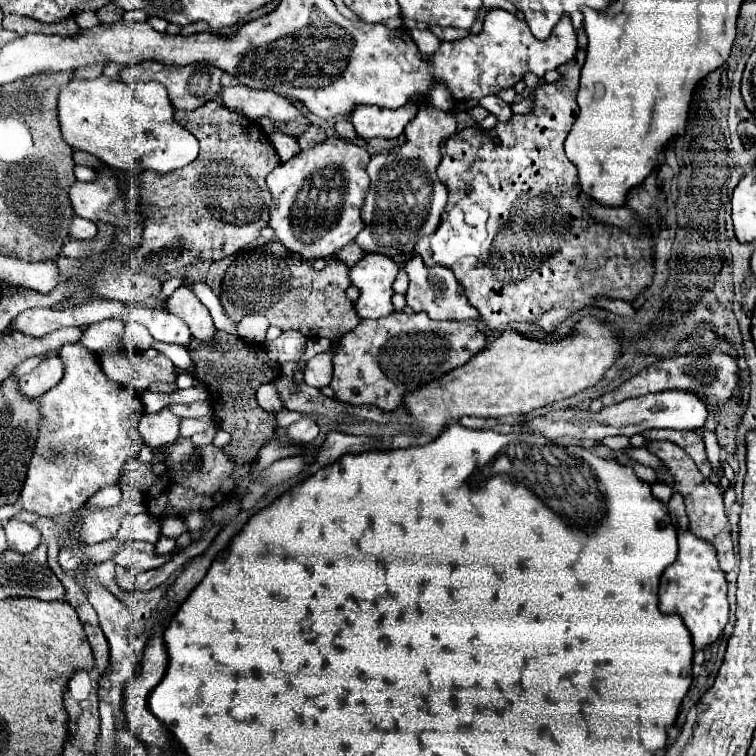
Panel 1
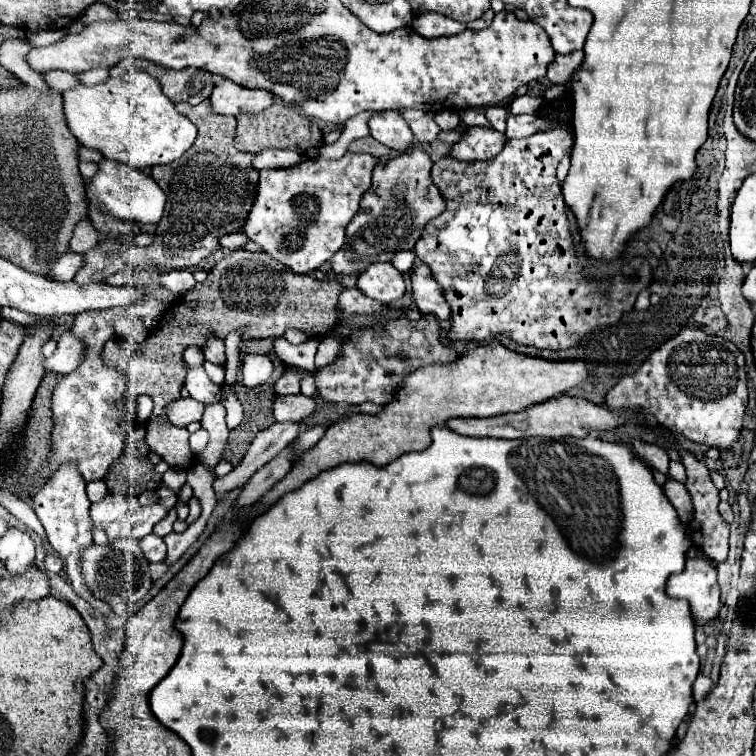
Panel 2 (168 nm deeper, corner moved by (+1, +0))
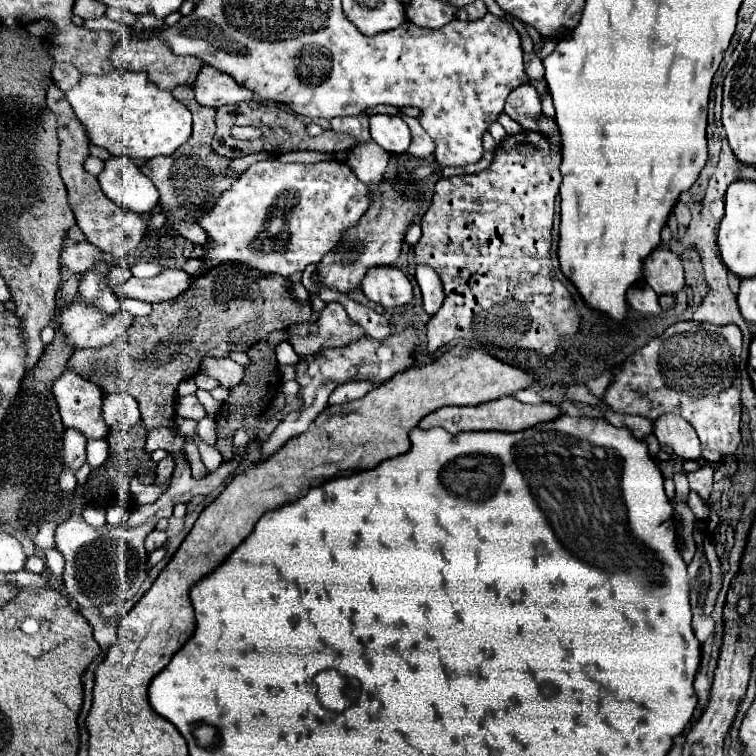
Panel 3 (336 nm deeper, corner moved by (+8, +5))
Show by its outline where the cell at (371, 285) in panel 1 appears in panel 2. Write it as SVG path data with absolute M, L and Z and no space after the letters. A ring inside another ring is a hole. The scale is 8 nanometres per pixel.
M371 263L359 277L357 287L371 299L389 305L405 293L403 275L391 263Z

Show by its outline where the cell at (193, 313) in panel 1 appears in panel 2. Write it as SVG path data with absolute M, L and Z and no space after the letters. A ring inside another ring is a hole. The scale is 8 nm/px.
M209 335L207 343L203 345L203 355L211 363L225 365L225 343L223 343L223 339L219 339L215 335Z

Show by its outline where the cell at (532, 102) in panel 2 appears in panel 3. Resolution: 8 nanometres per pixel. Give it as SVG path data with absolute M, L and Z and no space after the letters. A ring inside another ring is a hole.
M530 84L516 88L516 92L512 92L512 96L508 96L506 100L506 108L504 112L516 120L524 130L532 130L532 132L540 132L538 120L542 114L540 108L540 96L538 90Z

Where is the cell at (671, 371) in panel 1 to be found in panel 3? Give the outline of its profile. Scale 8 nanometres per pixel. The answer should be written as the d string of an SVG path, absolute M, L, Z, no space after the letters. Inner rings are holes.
M676 322L664 334L652 338L644 348L634 352L618 370L614 384L608 388L604 402L622 414L638 414L650 420L662 414L678 414L692 424L700 438L702 458L710 464L720 464L724 454L734 454L740 444L740 350L742 332L736 324L714 326L706 322Z

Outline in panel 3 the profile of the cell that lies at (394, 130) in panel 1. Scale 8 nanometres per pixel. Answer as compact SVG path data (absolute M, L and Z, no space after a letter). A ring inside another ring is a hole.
M376 114L370 118L372 140L390 154L404 154L410 146L410 128L400 116Z

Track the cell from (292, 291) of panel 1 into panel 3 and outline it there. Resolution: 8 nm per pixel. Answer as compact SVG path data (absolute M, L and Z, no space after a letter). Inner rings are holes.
M224 264L220 268L214 268L212 272L208 272L208 276L200 276L200 280L196 282L196 286L188 288L188 292L184 292L184 296L178 296L176 300L170 300L170 302L158 302L158 304L152 304L152 312L148 316L136 316L132 326L128 328L128 332L120 338L116 338L112 344L106 344L102 348L80 348L80 350L74 350L74 354L70 356L68 360L68 368L74 370L76 374L80 372L82 378L90 380L92 384L98 384L102 388L104 394L112 394L112 392L128 392L132 396L136 396L138 404L140 404L140 412L142 412L142 422L146 426L146 430L152 430L152 428L158 428L158 426L168 426L168 428L174 428L174 404L176 404L176 386L184 380L184 378L190 378L190 376L196 376L198 368L200 368L200 362L202 358L206 356L228 356L230 352L246 352L250 346L254 346L256 342L260 342L266 334L274 332L274 330L288 330L290 326L294 324L300 324L300 322L306 322L312 318L312 308L308 304L296 304L288 292L288 280L282 278L282 276L260 276L260 272L252 272L240 264Z

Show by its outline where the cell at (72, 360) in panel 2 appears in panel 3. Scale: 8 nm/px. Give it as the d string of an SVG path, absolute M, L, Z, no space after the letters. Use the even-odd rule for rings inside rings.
M82 300L72 302L60 314L60 328L66 340L74 348L100 348L126 334L132 324L132 316L126 310L118 314L100 312L94 304L84 304Z

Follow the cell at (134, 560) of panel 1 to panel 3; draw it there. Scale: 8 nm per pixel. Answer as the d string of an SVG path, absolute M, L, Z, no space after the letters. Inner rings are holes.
M152 530L152 532L146 536L146 550L148 550L148 552L154 552L156 548L166 546L166 540L168 540L168 534L166 534L166 532Z

